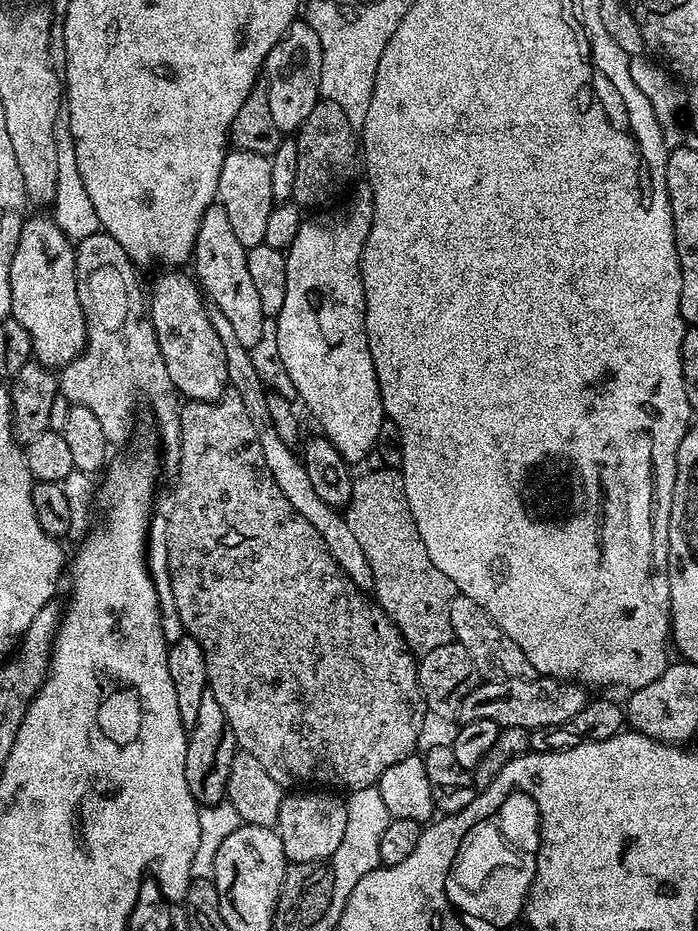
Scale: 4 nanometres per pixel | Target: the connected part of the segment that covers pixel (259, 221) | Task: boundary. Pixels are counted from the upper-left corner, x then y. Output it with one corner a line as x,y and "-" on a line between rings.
239,150
227,153
222,162
222,174
218,174
216,200
226,210
230,226
244,248
253,248
264,243
266,222
274,207
271,186
271,159
262,154
250,154

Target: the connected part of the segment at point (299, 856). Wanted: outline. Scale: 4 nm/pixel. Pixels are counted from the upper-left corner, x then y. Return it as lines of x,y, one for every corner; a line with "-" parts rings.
292,790
285,795
274,830
282,838
284,857
291,863
324,862
338,850
342,834
346,834
346,803
328,792
331,791

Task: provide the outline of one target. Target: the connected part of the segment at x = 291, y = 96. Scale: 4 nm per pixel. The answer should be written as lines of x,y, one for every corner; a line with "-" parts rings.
298,18
288,27
286,34
278,38
274,50
264,59
262,69
263,79
266,81
268,97
270,98
270,115
274,118
274,126
278,126
281,134
295,133
306,122
310,110
314,110
317,100
321,99
320,79
322,78
322,42
318,42
318,34
308,25
307,19

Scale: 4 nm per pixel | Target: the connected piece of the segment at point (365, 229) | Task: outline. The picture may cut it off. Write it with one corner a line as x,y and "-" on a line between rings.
360,183
355,185
356,193
341,208
333,207
309,215
312,216
309,220
308,217
301,219
298,234
294,234
294,242
286,250
286,302
282,302
282,310
275,316
278,354
285,374
289,376
298,400
316,415
319,431
327,436
349,466
359,465
374,451
378,430
382,430
386,419
368,345
364,283
360,277
360,259
374,222
374,194
371,184

